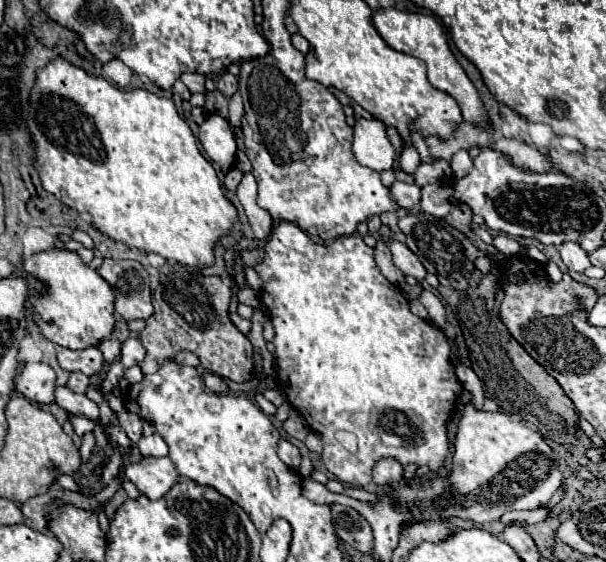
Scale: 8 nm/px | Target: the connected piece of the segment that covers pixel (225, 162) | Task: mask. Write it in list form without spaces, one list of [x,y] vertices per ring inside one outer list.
[[[217,113],[207,115],[207,119],[199,127],[199,141],[209,159],[215,161],[223,173],[227,173],[235,165],[237,145],[227,119]]]

